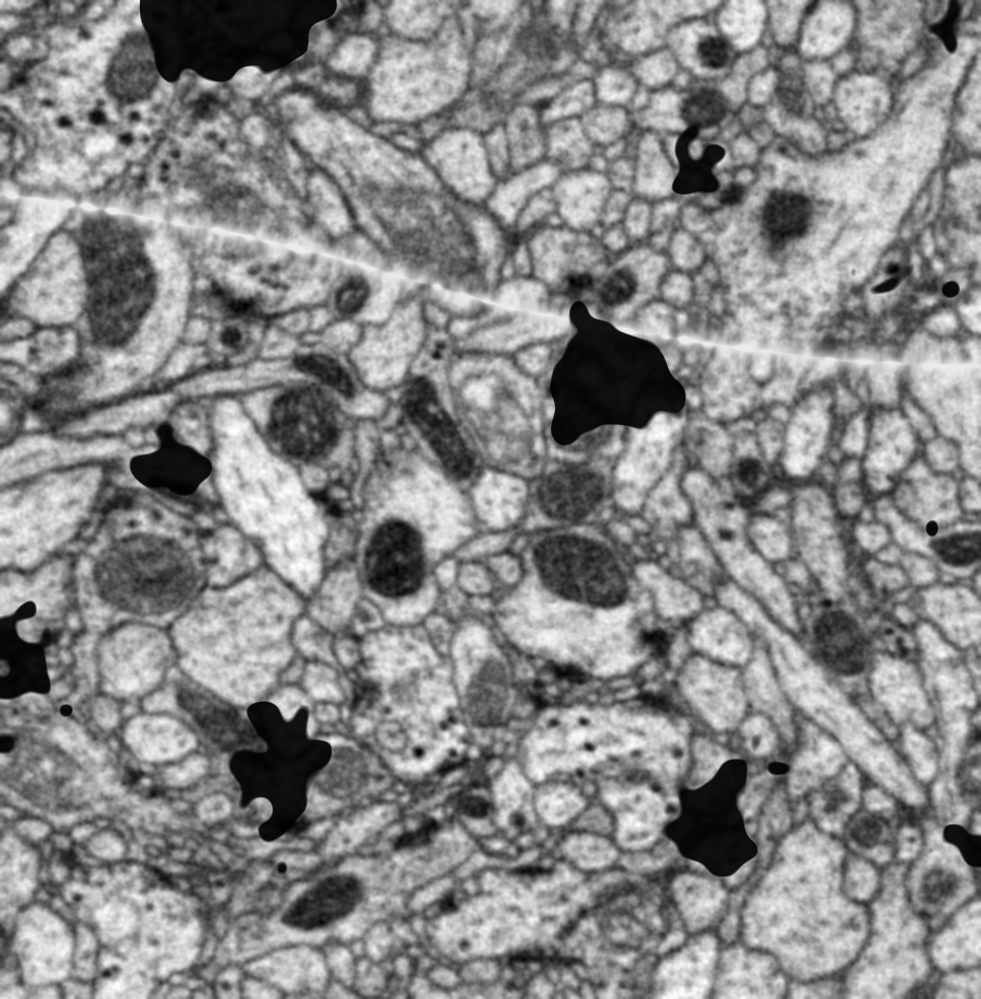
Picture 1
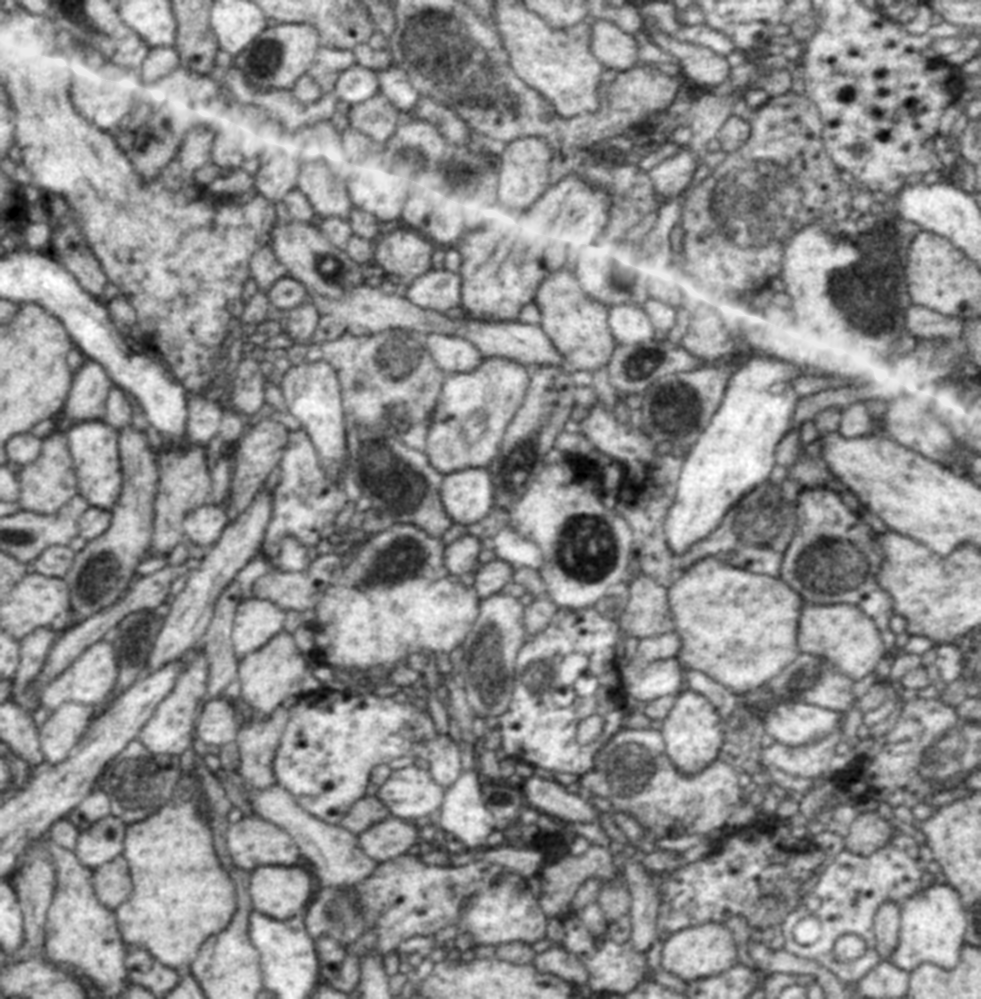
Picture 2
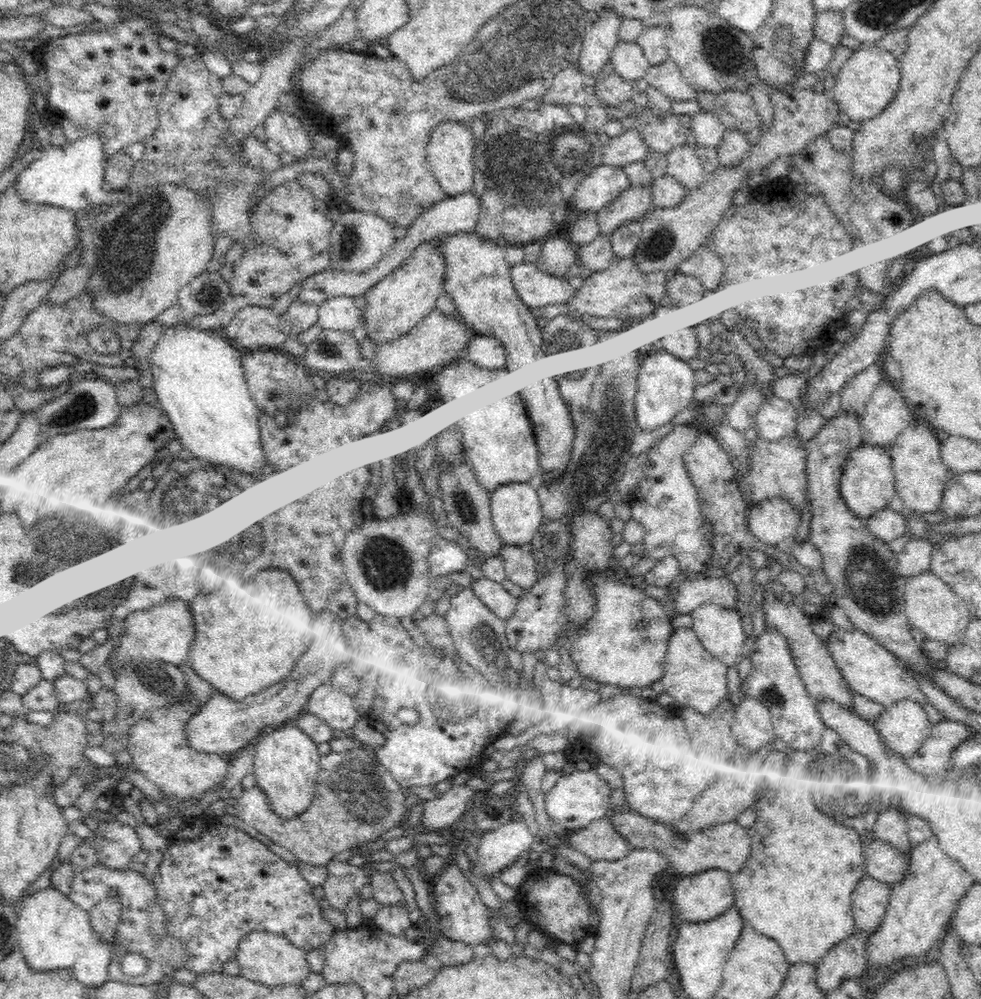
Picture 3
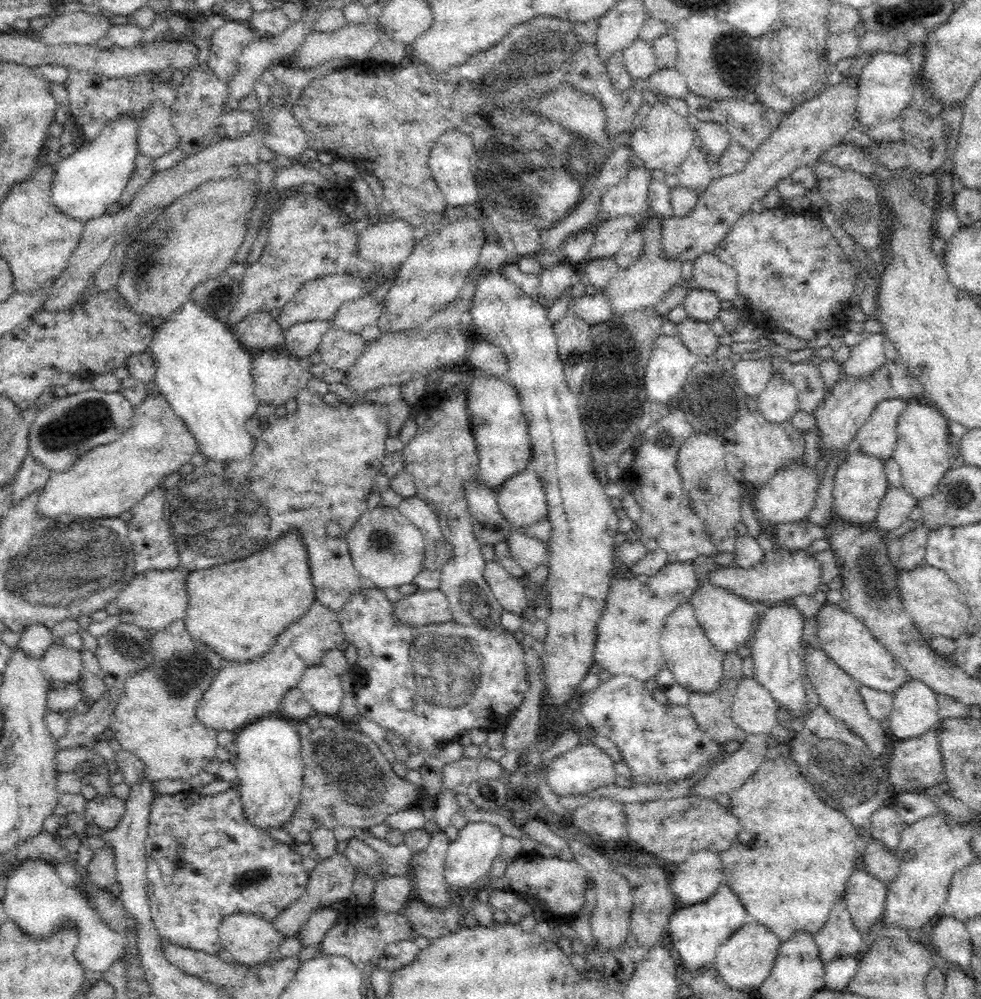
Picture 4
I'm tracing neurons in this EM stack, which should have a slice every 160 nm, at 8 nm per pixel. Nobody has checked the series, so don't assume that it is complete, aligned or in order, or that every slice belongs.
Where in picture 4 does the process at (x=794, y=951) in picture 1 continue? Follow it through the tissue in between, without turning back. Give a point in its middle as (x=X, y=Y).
(x=791, y=862)

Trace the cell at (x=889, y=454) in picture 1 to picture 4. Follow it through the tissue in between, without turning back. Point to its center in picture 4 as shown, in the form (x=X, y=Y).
(x=860, y=485)

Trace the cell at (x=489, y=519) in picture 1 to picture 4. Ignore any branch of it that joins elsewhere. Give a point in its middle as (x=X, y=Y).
(x=522, y=500)

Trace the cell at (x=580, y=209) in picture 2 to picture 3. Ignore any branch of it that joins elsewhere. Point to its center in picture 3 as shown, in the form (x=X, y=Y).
(x=477, y=276)

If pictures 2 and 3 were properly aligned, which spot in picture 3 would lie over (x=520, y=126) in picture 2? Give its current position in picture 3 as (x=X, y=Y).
(x=459, y=111)

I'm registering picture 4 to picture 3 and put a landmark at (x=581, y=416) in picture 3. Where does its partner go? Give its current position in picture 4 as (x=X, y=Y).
(x=582, y=408)

